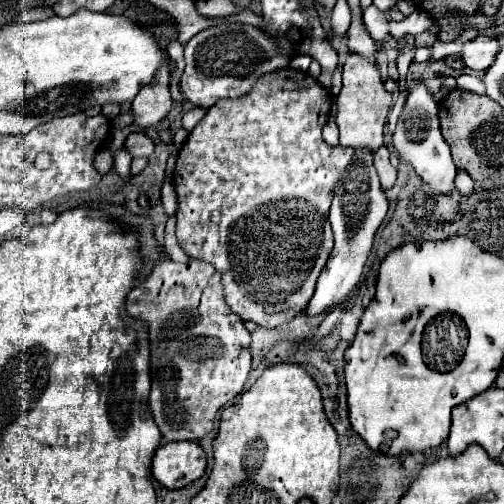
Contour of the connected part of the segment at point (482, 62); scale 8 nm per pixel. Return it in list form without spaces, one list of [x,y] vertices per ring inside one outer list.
[[[478,35],[476,39],[466,41],[462,45],[460,57],[468,69],[484,71],[492,65],[498,51],[500,51],[500,47],[498,47],[496,39],[490,39],[488,35]]]

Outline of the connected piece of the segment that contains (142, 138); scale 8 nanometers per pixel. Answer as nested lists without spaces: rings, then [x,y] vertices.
[[[132,131],[128,137],[126,137],[126,143],[124,143],[124,149],[132,155],[132,157],[148,157],[152,151],[154,151],[154,143],[152,139],[146,135],[146,133],[138,133],[138,131]]]

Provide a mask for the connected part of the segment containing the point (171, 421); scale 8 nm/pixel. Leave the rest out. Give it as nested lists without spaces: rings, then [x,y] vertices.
[[[160,259],[158,263],[154,263],[150,275],[146,275],[142,281],[138,281],[132,287],[132,291],[128,293],[128,297],[126,297],[126,313],[130,317],[140,319],[140,321],[144,321],[148,325],[148,339],[150,339],[150,345],[148,345],[150,347],[150,377],[152,377],[152,391],[150,391],[148,403],[150,403],[152,417],[154,417],[156,425],[162,431],[162,437],[166,441],[200,441],[206,433],[212,431],[216,413],[224,405],[228,405],[230,401],[234,401],[244,391],[244,385],[246,385],[246,379],[248,379],[248,373],[250,373],[250,361],[252,361],[252,355],[248,351],[248,347],[250,347],[250,333],[244,327],[242,319],[228,309],[228,305],[224,301],[224,287],[222,287],[220,273],[210,263],[196,261],[196,259],[190,259],[186,263],[174,263],[172,259]]]

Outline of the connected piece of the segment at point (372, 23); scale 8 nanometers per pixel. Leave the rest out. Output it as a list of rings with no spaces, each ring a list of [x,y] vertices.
[[[376,5],[366,7],[362,13],[362,19],[364,19],[364,25],[374,41],[388,39],[388,19]]]

